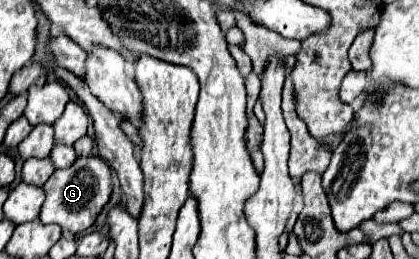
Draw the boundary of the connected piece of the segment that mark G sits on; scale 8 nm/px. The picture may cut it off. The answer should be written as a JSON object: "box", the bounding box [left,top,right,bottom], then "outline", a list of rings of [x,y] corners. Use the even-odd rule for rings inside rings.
{"box":[39,156,111,234],"outline":[[[99,156],[77,158],[69,168],[55,170],[51,178],[45,182],[43,190],[45,190],[45,202],[43,202],[39,220],[43,224],[59,224],[63,232],[69,232],[69,234],[85,232],[95,222],[97,214],[109,200],[109,194],[111,194],[109,166]]]}

